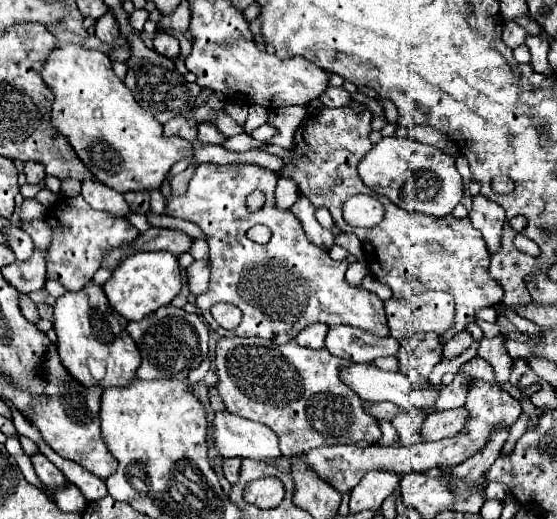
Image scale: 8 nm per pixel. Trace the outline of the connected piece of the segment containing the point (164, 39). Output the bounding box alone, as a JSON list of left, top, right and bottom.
[153,31,179,59]

